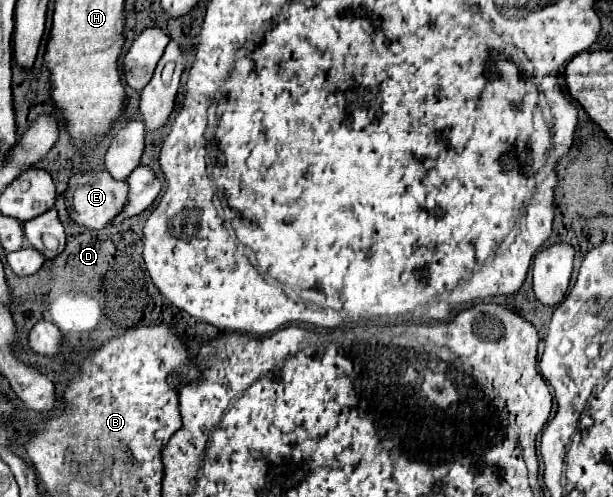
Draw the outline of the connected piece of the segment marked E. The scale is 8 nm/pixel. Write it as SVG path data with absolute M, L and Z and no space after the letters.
M108 171L90 173L90 175L76 175L70 179L66 189L66 205L68 213L74 223L88 227L88 229L104 229L112 223L114 215L120 215L124 203L128 199L128 183L116 181Z

